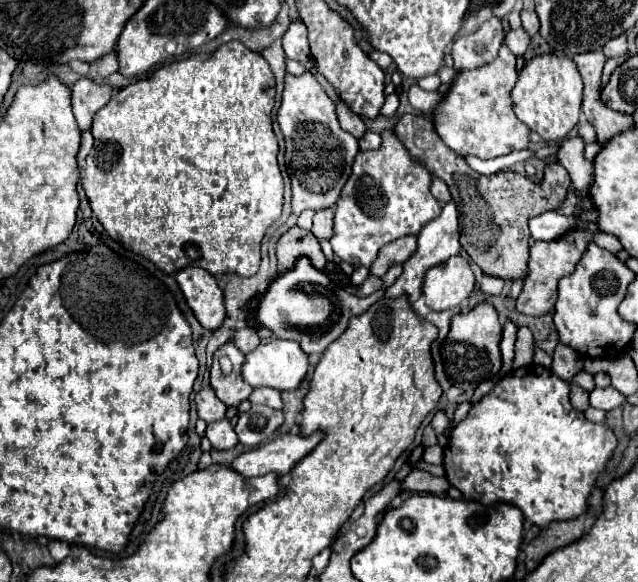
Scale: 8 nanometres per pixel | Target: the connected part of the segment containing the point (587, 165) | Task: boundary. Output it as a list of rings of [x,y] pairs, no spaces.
[[[572,136],[562,140],[562,146],[558,150],[558,160],[568,170],[574,188],[588,192],[592,180],[594,180],[594,166],[590,160],[584,158],[584,140],[580,136]]]

